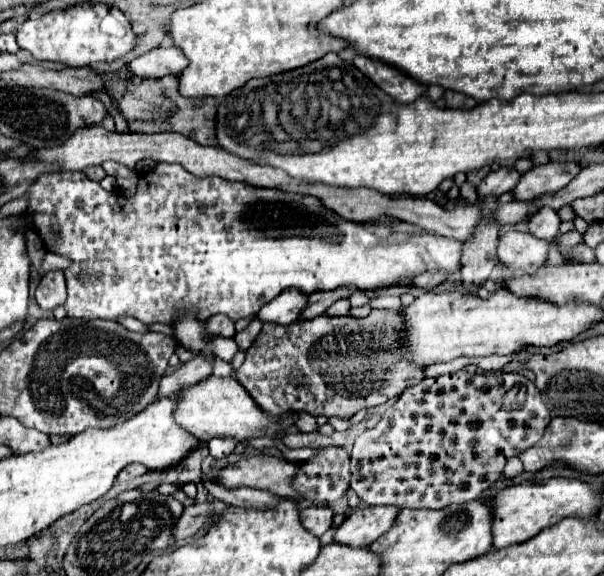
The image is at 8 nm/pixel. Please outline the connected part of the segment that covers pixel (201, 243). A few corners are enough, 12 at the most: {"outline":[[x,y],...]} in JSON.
{"outline":[[157,163],[43,173],[71,319],[255,317],[461,271],[303,195]]}

